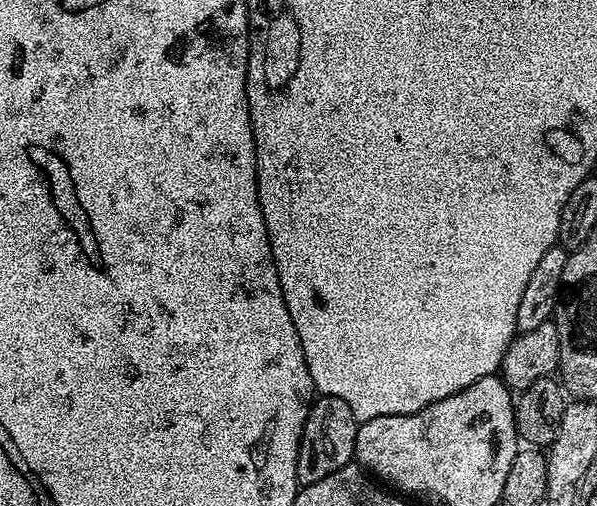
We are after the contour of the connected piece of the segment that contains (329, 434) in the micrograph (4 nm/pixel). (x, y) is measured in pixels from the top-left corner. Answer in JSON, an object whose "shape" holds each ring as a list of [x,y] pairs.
{"shape":[[[320,395],[310,405],[308,418],[304,424],[300,452],[296,458],[296,480],[298,487],[310,486],[331,475],[354,459],[355,440],[358,438],[357,417],[345,400],[339,397]]]}

